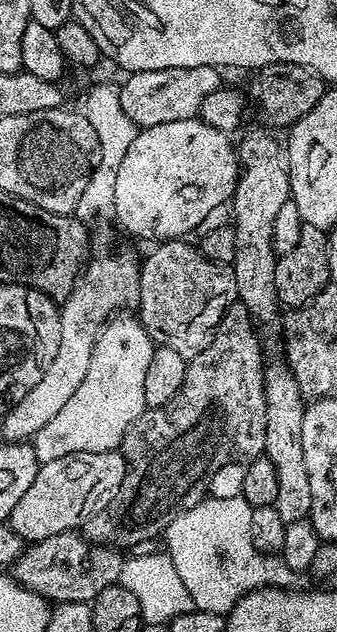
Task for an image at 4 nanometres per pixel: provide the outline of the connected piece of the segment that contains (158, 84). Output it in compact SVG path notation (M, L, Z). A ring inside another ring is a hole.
M212 66L131 72L120 84L120 106L124 106L124 114L128 114L139 129L164 126L164 122L193 120L199 115L204 98L223 87L222 76L223 73Z

